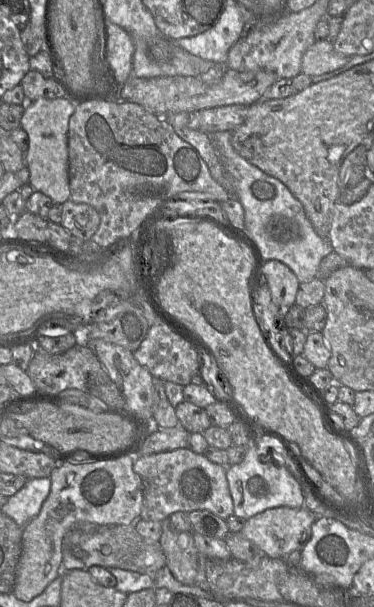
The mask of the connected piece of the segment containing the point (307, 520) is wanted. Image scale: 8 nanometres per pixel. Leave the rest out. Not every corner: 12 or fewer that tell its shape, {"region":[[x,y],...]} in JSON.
{"region":[[277,507],[246,520],[240,533],[267,557],[302,550],[317,516]]}

